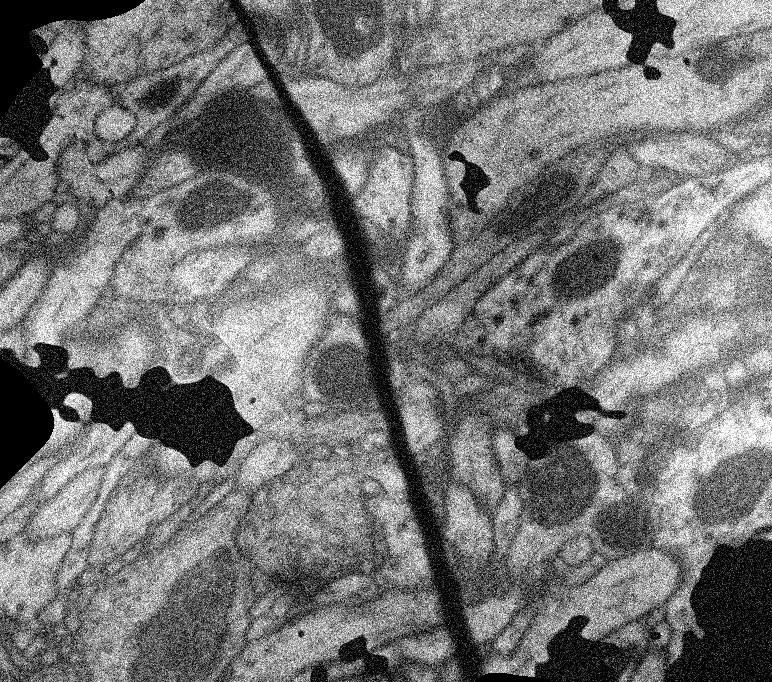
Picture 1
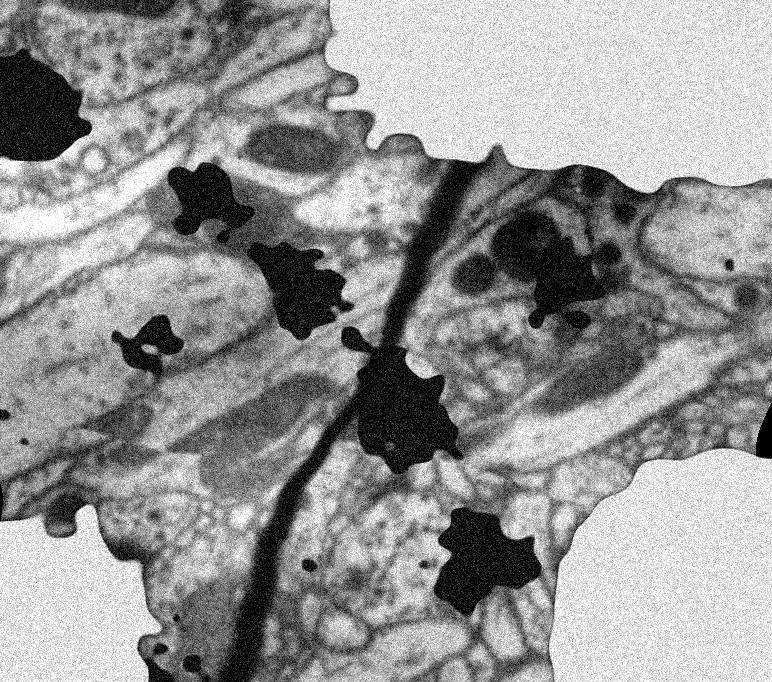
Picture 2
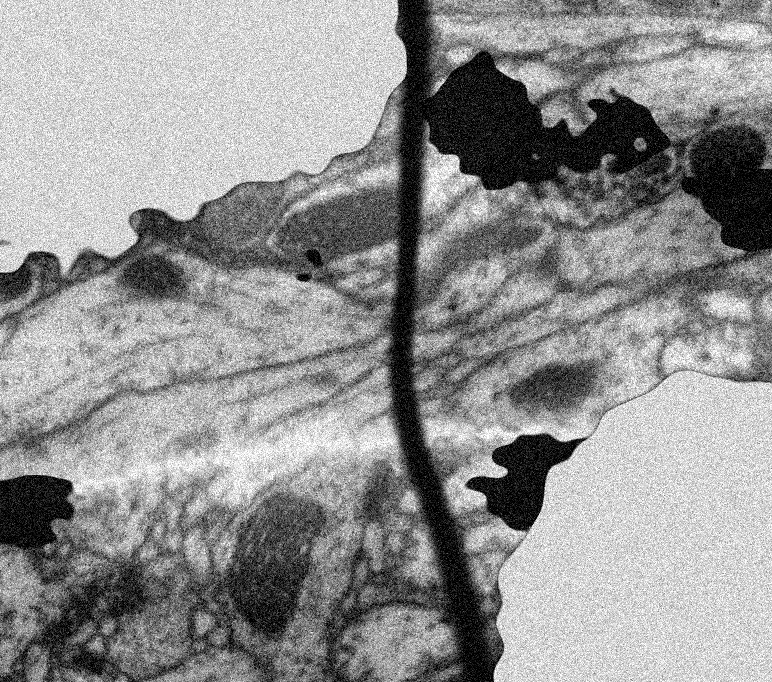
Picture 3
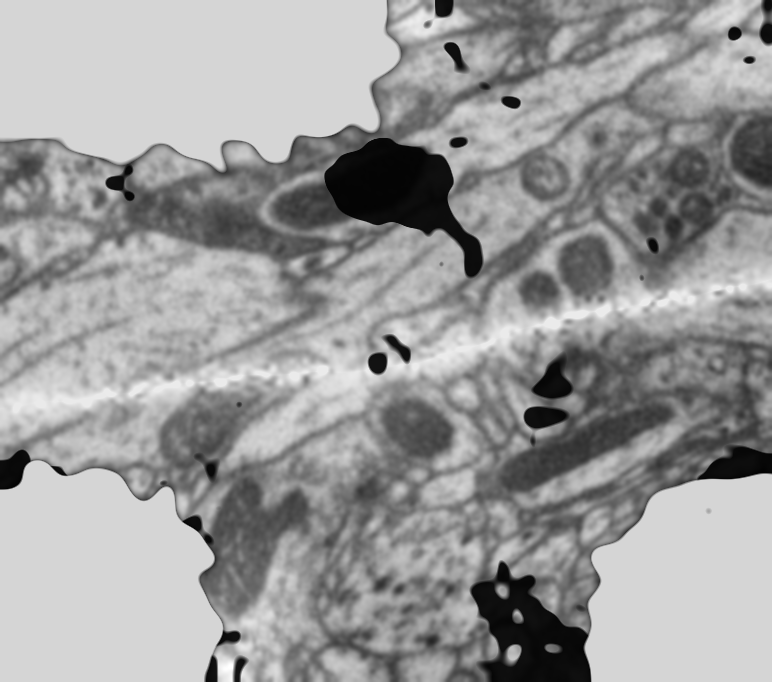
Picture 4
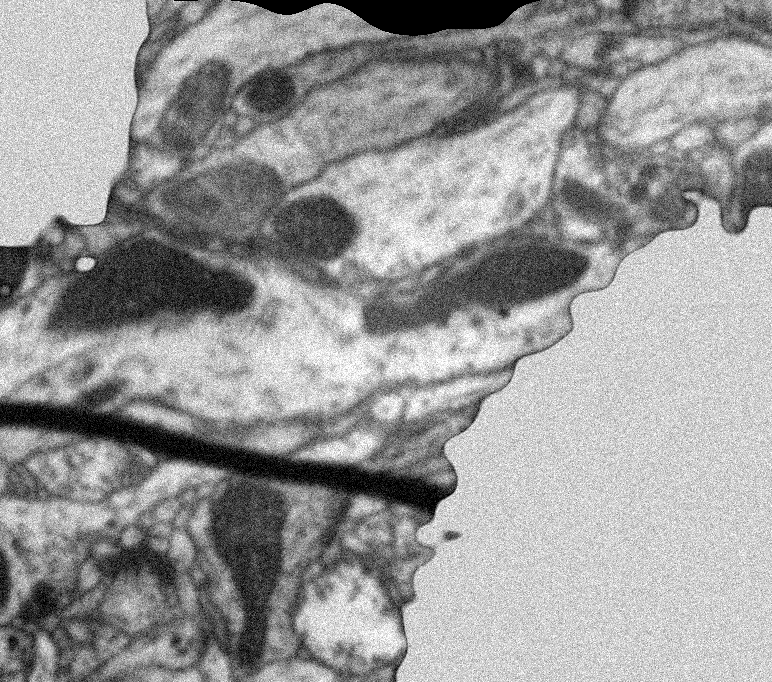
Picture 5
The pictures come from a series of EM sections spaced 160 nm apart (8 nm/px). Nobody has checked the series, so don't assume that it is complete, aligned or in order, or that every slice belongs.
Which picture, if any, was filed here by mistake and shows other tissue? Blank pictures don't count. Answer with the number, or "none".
none

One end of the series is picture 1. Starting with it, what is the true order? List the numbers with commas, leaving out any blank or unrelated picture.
1, 2, 4, 3, 5

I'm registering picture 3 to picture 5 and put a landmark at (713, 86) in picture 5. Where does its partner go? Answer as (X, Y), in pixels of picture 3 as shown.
(680, 88)

